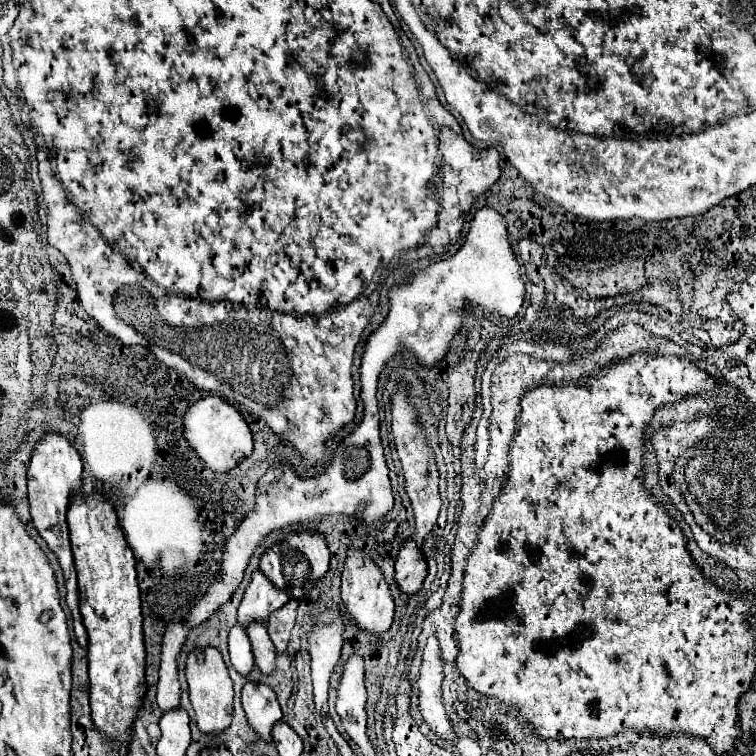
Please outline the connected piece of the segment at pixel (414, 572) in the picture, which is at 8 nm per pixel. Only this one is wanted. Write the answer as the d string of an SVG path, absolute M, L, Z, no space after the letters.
M407 539L405 545L399 549L397 561L395 561L395 581L401 591L407 595L413 595L421 589L421 583L427 575L427 561L421 551L421 547Z

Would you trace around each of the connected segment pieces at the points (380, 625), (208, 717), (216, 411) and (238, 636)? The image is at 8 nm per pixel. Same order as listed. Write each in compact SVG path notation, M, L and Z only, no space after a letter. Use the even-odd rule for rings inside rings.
M349 549L347 559L345 559L345 571L341 575L341 583L343 583L341 585L341 599L343 599L341 611L345 615L349 615L363 631L383 633L391 627L395 603L393 603L393 597L391 597L383 571L375 565L375 561L371 557L367 557L359 549Z
M215 647L191 651L185 661L185 677L189 683L191 705L195 709L199 731L221 733L225 727L229 727L233 719L233 681L229 677L229 671L227 671L227 665L223 663L221 653Z
M219 397L197 399L183 415L183 431L185 431L185 439L189 447L201 459L205 469L213 473L231 471L239 461L249 457L253 451L251 429L245 423L243 415L233 405L225 403Z
M233 625L231 631L229 631L229 655L231 655L233 667L241 675L247 675L255 665L247 631L243 627L239 627L239 625Z

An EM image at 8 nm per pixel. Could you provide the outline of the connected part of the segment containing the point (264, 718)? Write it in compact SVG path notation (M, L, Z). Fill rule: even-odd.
M245 683L243 685L243 709L247 713L249 725L265 739L271 741L273 725L283 717L275 691L265 683Z

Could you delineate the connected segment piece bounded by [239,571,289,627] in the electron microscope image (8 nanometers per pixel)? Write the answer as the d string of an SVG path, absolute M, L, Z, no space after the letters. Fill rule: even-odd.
M253 571L251 583L245 589L239 605L239 625L247 627L253 621L267 621L273 611L289 601L289 591L277 589L261 571Z

